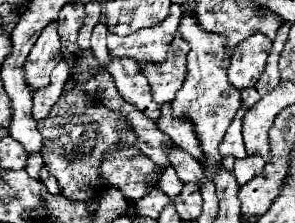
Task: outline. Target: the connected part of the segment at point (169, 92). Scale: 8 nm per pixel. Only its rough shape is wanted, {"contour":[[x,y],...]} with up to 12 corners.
{"contour":[[176,34],[164,64],[138,64],[158,104],[186,78],[188,42]]}

